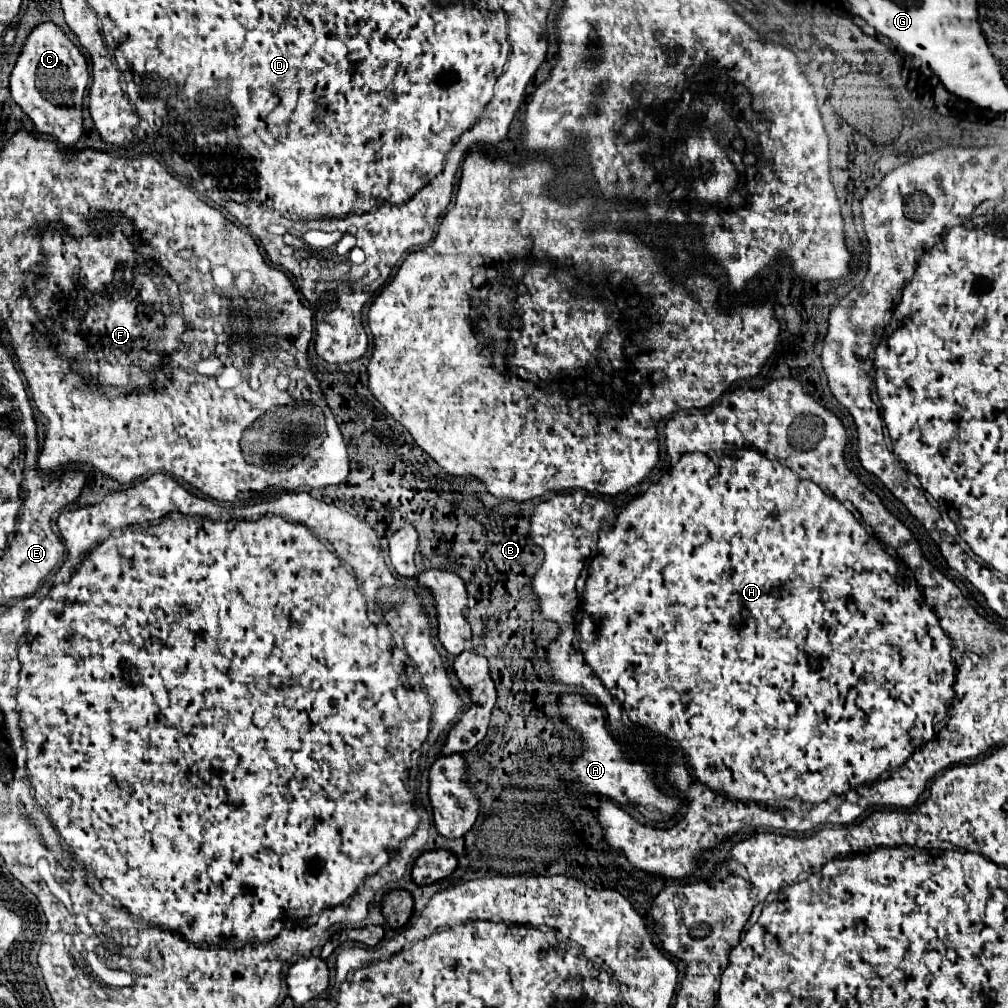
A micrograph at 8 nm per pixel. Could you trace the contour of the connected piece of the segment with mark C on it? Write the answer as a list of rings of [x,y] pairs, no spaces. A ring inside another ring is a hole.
[[[53,22],[33,28],[11,72],[9,90],[13,102],[31,118],[35,130],[39,134],[55,136],[63,146],[73,148],[83,136],[83,96],[87,86],[87,60],[79,48]],[[67,90],[69,96],[57,96],[65,94]]]

